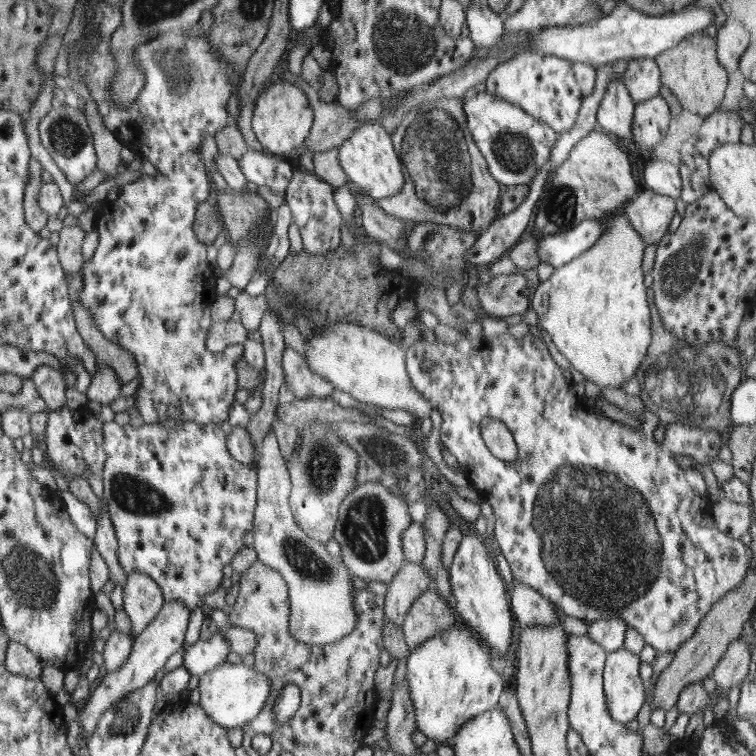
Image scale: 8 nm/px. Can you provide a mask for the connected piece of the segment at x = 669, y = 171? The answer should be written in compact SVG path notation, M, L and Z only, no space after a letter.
M653 158L646 163L644 184L646 184L646 190L676 199L681 196L683 191L679 166L664 159Z

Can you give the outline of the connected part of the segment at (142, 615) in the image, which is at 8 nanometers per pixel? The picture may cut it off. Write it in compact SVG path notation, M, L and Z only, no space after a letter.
M130 573L123 587L123 608L132 623L129 636L134 639L155 620L166 602L159 583L148 574Z

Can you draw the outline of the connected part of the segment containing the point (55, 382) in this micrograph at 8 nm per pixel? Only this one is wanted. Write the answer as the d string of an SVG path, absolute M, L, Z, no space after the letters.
M40 365L34 371L31 380L39 396L44 398L47 408L56 411L66 406L67 398L65 394L67 388L58 370L50 366Z

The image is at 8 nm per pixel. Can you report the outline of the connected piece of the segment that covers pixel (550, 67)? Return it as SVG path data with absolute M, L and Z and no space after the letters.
M522 53L502 61L485 80L487 92L523 107L529 115L548 123L556 134L575 128L585 96L575 76L575 66L568 59L552 54Z

